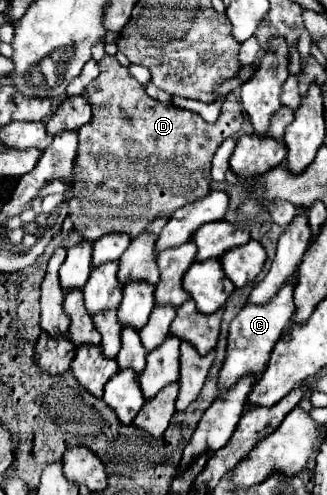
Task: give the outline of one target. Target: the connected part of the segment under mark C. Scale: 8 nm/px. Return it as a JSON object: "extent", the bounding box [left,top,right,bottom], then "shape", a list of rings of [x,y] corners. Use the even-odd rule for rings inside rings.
{"extent":[219,274,297,392],"shape":[[[293,274],[281,290],[267,302],[267,304],[247,304],[237,318],[229,326],[229,346],[225,364],[219,372],[219,390],[225,392],[229,386],[233,386],[241,376],[249,372],[263,372],[267,366],[267,358],[275,346],[275,342],[281,338],[281,334],[291,326],[293,314],[295,314],[295,302],[293,302],[293,288],[295,288],[297,274]]]}

